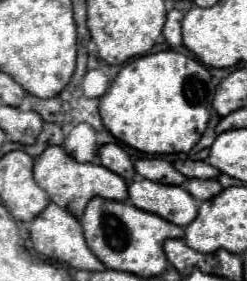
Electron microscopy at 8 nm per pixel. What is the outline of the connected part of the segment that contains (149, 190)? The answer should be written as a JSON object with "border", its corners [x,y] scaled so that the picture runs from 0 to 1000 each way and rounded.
{"border":[[[555,633],[522,662],[522,719],[563,747],[636,762],[717,804],[757,804],[798,776],[806,719],[741,662],[676,662]]]}

